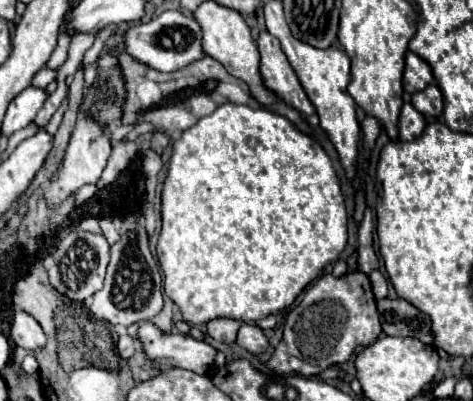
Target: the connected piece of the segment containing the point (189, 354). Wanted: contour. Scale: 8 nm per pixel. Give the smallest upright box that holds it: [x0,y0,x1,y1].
[138,322,218,374]

